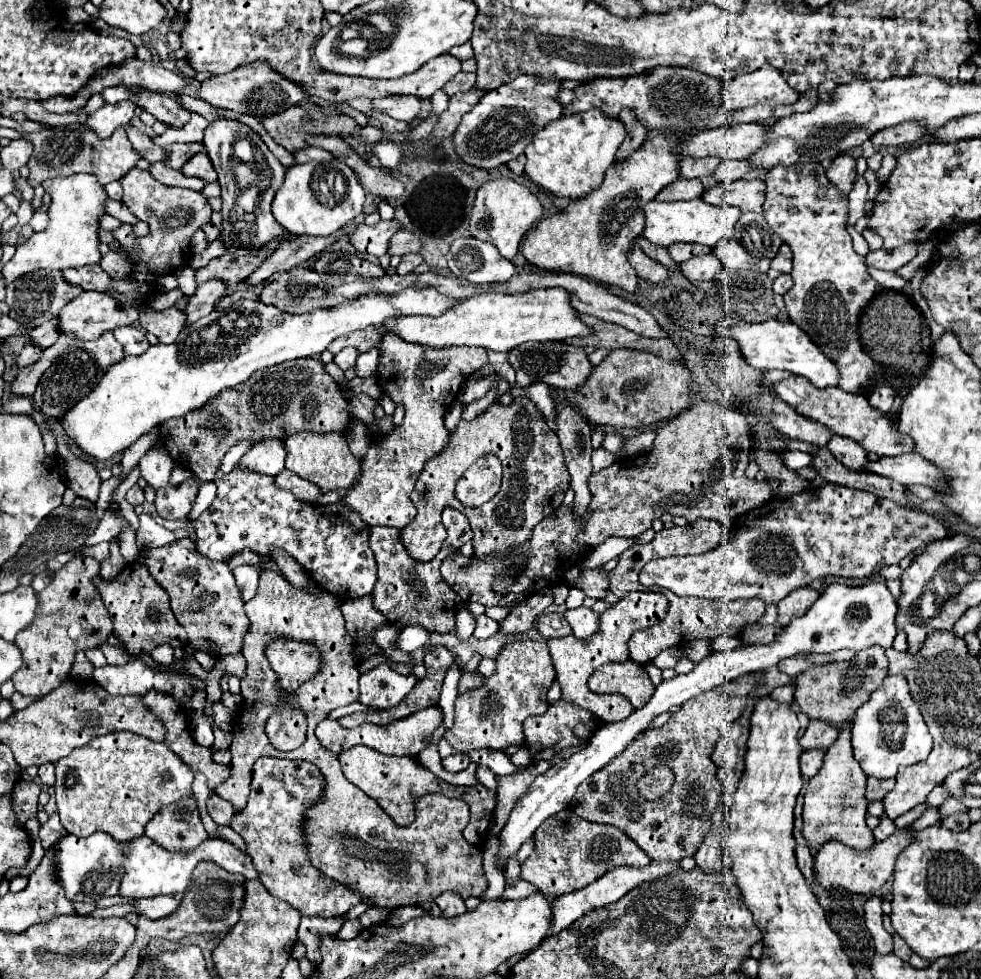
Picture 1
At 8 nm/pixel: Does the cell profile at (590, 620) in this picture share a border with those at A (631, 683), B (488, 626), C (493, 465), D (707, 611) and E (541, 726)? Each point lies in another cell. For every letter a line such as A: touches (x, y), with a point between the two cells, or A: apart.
A: apart
B: apart
C: apart
D: apart
E: apart

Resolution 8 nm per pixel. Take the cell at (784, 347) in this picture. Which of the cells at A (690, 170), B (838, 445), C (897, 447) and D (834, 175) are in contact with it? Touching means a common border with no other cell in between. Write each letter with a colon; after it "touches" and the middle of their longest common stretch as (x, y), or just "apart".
A: apart
B: apart
C: touches (812, 383)
D: apart

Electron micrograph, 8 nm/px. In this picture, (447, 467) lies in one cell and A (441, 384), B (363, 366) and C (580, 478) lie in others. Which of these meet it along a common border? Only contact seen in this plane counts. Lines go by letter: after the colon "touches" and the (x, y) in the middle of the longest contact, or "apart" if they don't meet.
A: touches (416, 481)
B: apart
C: touches (563, 457)

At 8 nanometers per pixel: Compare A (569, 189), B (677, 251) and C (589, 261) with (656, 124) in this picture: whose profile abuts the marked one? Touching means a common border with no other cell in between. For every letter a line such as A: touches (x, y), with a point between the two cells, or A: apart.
A: touches (590, 109)
B: apart
C: touches (663, 131)

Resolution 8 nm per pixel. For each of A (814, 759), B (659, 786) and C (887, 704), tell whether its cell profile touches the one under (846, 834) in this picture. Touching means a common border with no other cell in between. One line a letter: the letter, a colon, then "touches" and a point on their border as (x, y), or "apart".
A: touches (819, 768)
B: apart
C: touches (852, 752)

